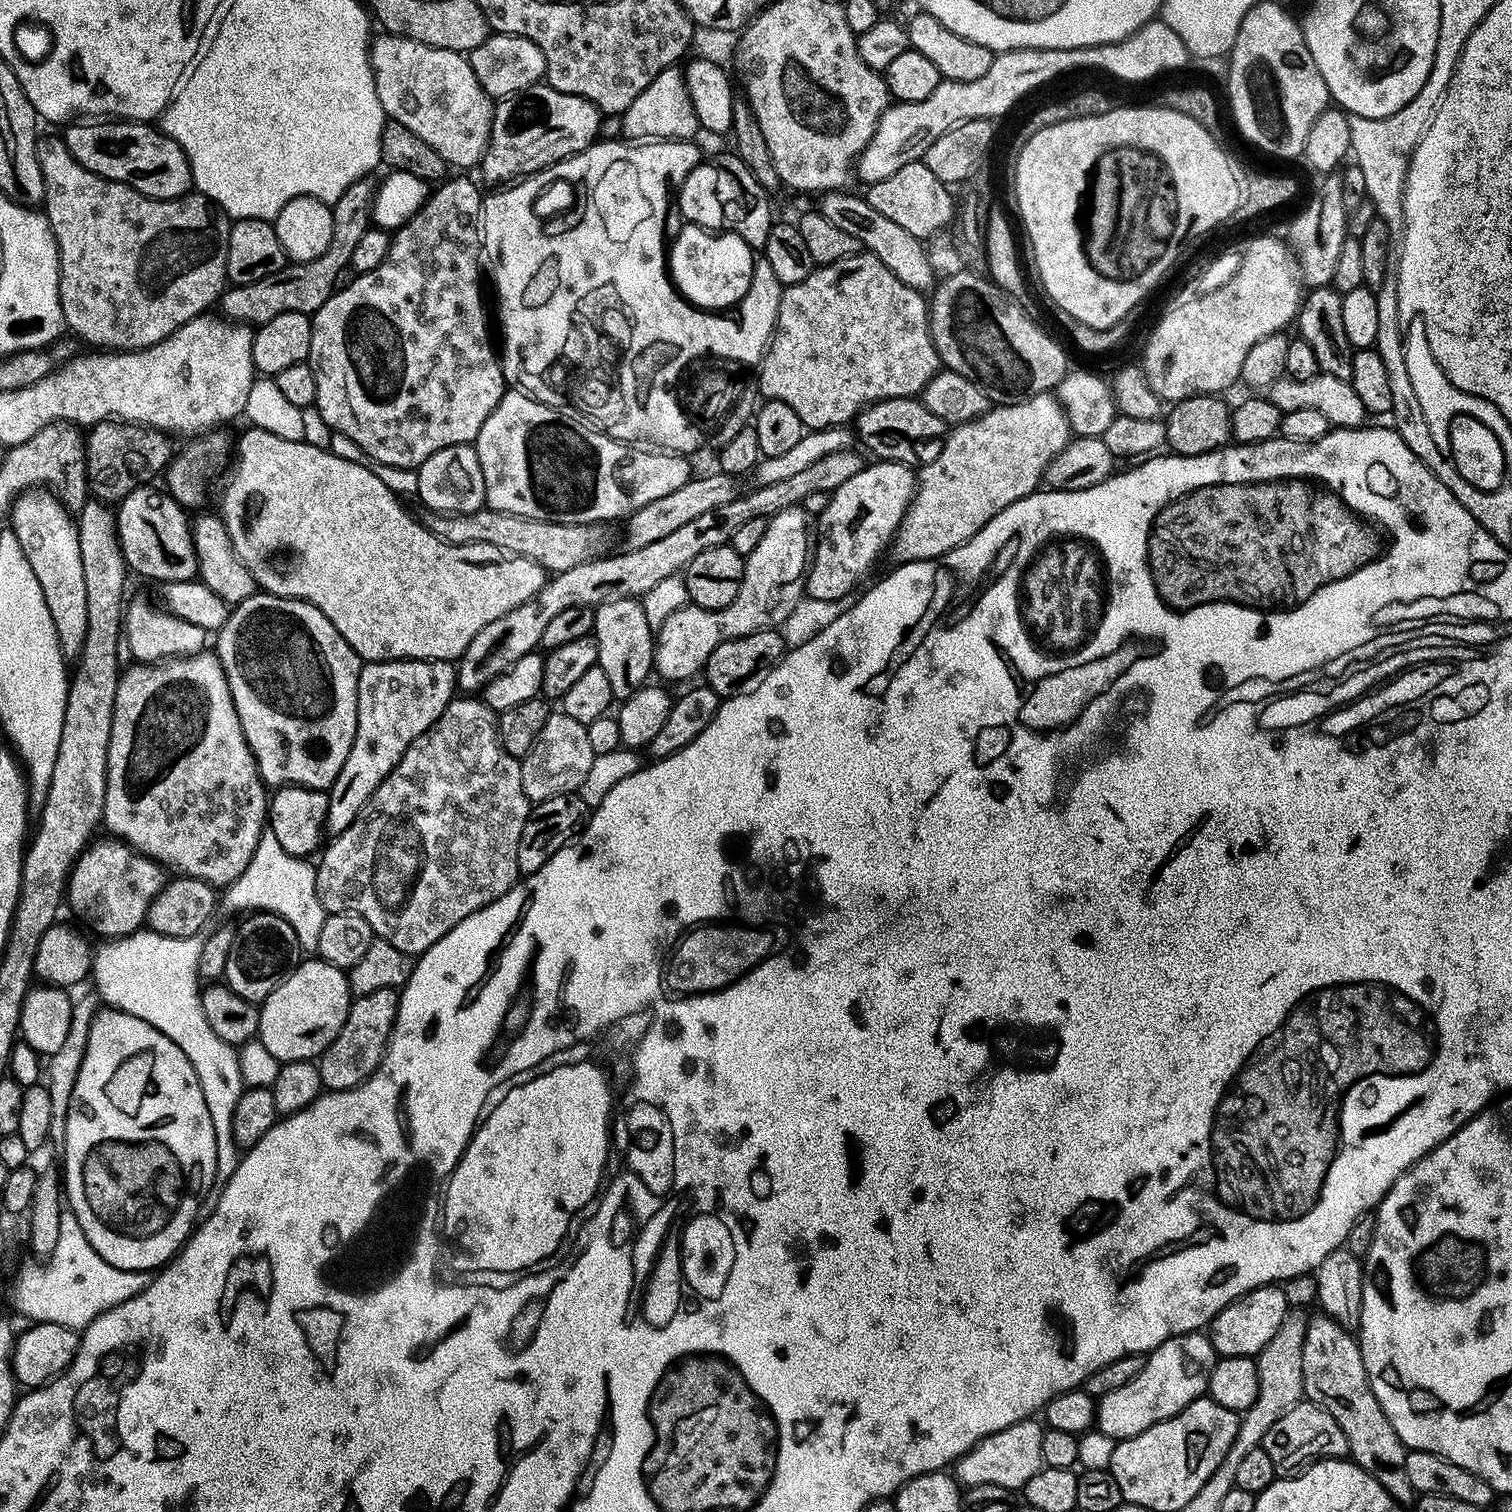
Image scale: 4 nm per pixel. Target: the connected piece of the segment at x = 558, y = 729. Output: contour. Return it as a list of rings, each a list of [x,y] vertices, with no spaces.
[[[562,710],[549,711],[542,734],[530,746],[530,750],[520,760],[522,790],[532,804],[546,802],[546,798],[558,798],[558,794],[579,793],[590,766],[594,766],[594,750],[590,750],[590,738],[586,734],[587,724],[570,718]]]

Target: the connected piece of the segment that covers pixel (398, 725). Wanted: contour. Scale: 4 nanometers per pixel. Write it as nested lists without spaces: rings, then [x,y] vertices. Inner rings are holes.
[[[377,660],[365,663],[361,667],[358,678],[358,722],[354,742],[350,746],[350,754],[346,754],[346,763],[342,765],[338,778],[328,792],[326,828],[329,833],[341,834],[352,825],[354,818],[358,818],[376,787],[387,778],[390,770],[394,770],[394,766],[398,766],[410,742],[414,742],[414,738],[418,738],[427,728],[432,727],[442,710],[446,710],[457,688],[456,668],[446,660]]]

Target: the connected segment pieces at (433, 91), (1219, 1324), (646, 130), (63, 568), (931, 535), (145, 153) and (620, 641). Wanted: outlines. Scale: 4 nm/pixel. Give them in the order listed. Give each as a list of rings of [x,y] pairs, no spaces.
[[[381,31],[379,35],[380,36],[373,35],[371,37],[368,57],[372,63],[374,86],[378,90],[378,102],[382,102],[382,110],[384,111],[385,117],[387,117],[388,120],[398,121],[402,126],[406,126],[406,130],[418,134],[418,138],[422,138],[422,142],[426,142],[426,146],[434,146],[434,150],[438,150],[438,154],[444,160],[445,165],[452,167],[453,164],[456,170],[475,169],[484,158],[484,151],[488,145],[488,139],[490,138],[494,100],[493,97],[486,94],[486,90],[482,90],[478,78],[474,78],[474,70],[470,66],[467,55],[450,49],[436,49],[434,46],[424,45],[422,42],[411,40],[408,37],[393,36],[391,33],[385,31]]]
[[[1264,1284],[1261,1288],[1250,1290],[1246,1295],[1231,1300],[1228,1305],[1212,1319],[1206,1335],[1211,1340],[1217,1357],[1250,1356],[1257,1357],[1260,1351],[1274,1338],[1282,1318],[1286,1318],[1289,1307],[1283,1287],[1276,1284]]]
[[[676,66],[662,70],[662,74],[658,74],[658,78],[654,78],[654,82],[650,82],[650,86],[646,86],[646,90],[642,90],[634,102],[630,102],[620,122],[620,128],[625,132],[623,135],[632,142],[692,140],[701,128],[690,102],[683,71]]]
[[[48,490],[21,492],[10,509],[10,530],[18,538],[42,586],[42,598],[46,598],[46,610],[54,622],[54,630],[60,639],[65,661],[76,662],[86,642],[86,578],[82,574],[82,546],[78,542],[78,530],[73,513]]]
[[[1052,394],[1031,396],[1017,404],[992,406],[981,416],[955,425],[943,437],[940,453],[924,469],[919,469],[916,493],[912,495],[896,537],[892,539],[890,556],[900,564],[909,564],[915,560],[936,560],[962,546],[974,538],[974,534],[978,534],[978,530],[982,530],[994,514],[1037,491],[1044,479],[1046,466],[1068,445],[1069,439],[1070,429],[1064,408]]]
[[[72,122],[63,129],[66,150],[78,163],[86,166],[86,170],[107,180],[131,184],[134,190],[151,200],[179,200],[193,191],[190,162],[174,138],[148,122],[125,123],[124,137],[108,124],[111,123]]]
[[[635,596],[601,604],[595,609],[595,613],[594,639],[598,646],[597,665],[606,670],[613,701],[629,700],[638,689],[649,683],[648,675],[650,677],[653,675],[652,659],[656,653],[654,626],[646,618],[643,603]]]

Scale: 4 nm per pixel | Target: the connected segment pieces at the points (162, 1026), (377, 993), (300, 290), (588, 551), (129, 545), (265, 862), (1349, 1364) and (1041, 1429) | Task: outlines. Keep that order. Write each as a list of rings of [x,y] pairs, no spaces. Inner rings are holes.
[[[151,930],[131,932],[128,936],[108,938],[100,945],[96,944],[92,957],[91,979],[96,979],[94,985],[99,999],[105,1005],[118,1008],[123,1012],[134,1014],[134,1018],[142,1018],[150,1022],[166,1038],[170,1038],[190,1058],[190,1066],[194,1066],[194,1074],[198,1074],[198,1086],[202,1086],[202,1098],[206,1098],[206,1110],[210,1110],[210,1122],[214,1122],[214,1138],[216,1139],[216,1173],[214,1182],[206,1194],[200,1207],[200,1216],[206,1217],[218,1206],[218,1198],[222,1198],[222,1190],[226,1182],[234,1174],[240,1164],[241,1149],[236,1147],[232,1123],[234,1122],[234,1106],[238,1106],[238,1098],[246,1087],[240,1069],[240,1054],[233,1045],[222,1042],[214,1030],[210,1030],[210,1022],[206,1022],[206,1014],[202,1014],[200,994],[202,981],[200,979],[200,955],[204,945],[204,936],[187,936],[186,938],[170,938]]]
[[[394,988],[373,990],[371,994],[355,997],[348,1007],[346,1022],[338,1030],[338,1038],[319,1056],[320,1073],[325,1089],[329,1092],[341,1092],[358,1087],[382,1062],[388,1048],[388,1039],[396,1024],[396,1015],[400,1005],[400,992]]]
[[[367,175],[354,182],[344,191],[342,198],[331,205],[334,234],[324,254],[318,254],[318,258],[310,262],[285,263],[282,270],[266,274],[266,278],[258,278],[258,282],[229,287],[218,301],[218,308],[221,308],[219,311],[229,320],[249,326],[265,324],[270,322],[270,318],[278,318],[278,314],[287,312],[315,314],[332,296],[336,276],[341,270],[349,268],[356,243],[370,226],[372,199],[376,197],[376,184],[372,179],[371,175]]]
[[[487,506],[470,514],[450,516],[425,511],[422,523],[439,540],[448,544],[485,544],[494,546],[509,556],[530,558],[542,566],[545,573],[555,574],[571,570],[582,562],[593,559],[601,551],[600,543],[604,540],[603,527],[600,524],[563,524],[538,518],[526,518],[509,512],[499,512]]]
[[[156,486],[135,488],[119,501],[115,514],[120,553],[135,575],[160,580],[161,585],[197,579],[200,567],[189,513],[167,491],[159,492]]]
[[[266,830],[260,836],[258,846],[254,850],[254,858],[250,858],[250,866],[246,866],[244,873],[233,884],[227,885],[223,889],[218,900],[219,907],[221,909],[225,908],[228,912],[240,912],[239,914],[247,912],[273,912],[278,914],[282,918],[286,918],[286,922],[290,922],[290,926],[294,926],[301,949],[314,950],[318,946],[318,937],[326,913],[316,889],[318,881],[317,865],[315,868],[314,865],[308,863],[312,862],[299,856],[288,856],[286,850],[282,850],[278,838],[274,838],[271,830]]]
[[[1317,1315],[1309,1319],[1306,1340],[1302,1342],[1302,1386],[1307,1403],[1326,1410],[1326,1414],[1342,1426],[1352,1463],[1379,1482],[1396,1504],[1415,1505],[1418,1494],[1410,1486],[1410,1478],[1406,1474],[1409,1449],[1405,1448],[1398,1434],[1394,1434],[1390,1418],[1386,1418],[1378,1398],[1374,1398],[1374,1390],[1362,1362],[1359,1339],[1334,1318]]]
[[[1029,1418],[1027,1420],[1019,1420],[1014,1426],[1006,1426],[1006,1430],[998,1430],[994,1434],[982,1438],[965,1456],[955,1461],[954,1475],[957,1481],[969,1488],[989,1484],[990,1486],[1002,1486],[1013,1490],[1023,1489],[1024,1484],[1030,1482],[1030,1478],[1034,1478],[1034,1474],[1038,1474],[1040,1468],[1045,1467],[1042,1452],[1045,1431],[1045,1425],[1039,1419]]]

